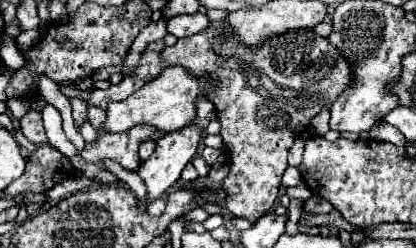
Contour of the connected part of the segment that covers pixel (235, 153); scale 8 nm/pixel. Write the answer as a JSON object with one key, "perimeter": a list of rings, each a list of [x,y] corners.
{"perimeter":[[[218,20],[210,22],[208,30],[166,46],[162,54],[170,65],[186,66],[198,78],[210,76],[208,100],[217,111],[220,134],[232,164],[228,178],[222,182],[222,188],[228,192],[226,208],[250,222],[274,208],[280,196],[282,174],[288,168],[286,156],[296,136],[308,128],[320,110],[328,110],[352,86],[354,78],[344,58],[340,58],[340,50],[328,38],[318,36],[314,28],[292,30],[292,34],[280,34],[280,38],[264,42],[260,50],[248,50],[236,42],[228,22]]]}

